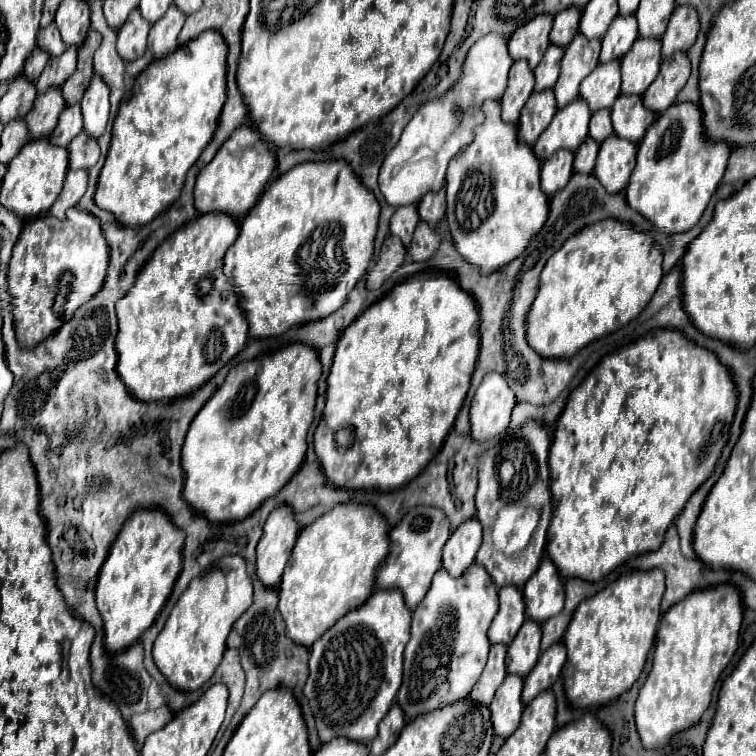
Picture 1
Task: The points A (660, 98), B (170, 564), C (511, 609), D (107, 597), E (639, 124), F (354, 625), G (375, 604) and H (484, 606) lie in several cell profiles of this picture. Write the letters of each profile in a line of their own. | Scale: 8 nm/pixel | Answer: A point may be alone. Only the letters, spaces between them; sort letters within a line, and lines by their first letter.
A
B D
C
E
F G
H

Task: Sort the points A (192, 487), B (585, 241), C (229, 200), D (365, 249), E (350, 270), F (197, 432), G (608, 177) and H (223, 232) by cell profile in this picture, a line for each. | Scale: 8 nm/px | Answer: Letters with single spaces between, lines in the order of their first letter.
A F
B
C
D E
G
H

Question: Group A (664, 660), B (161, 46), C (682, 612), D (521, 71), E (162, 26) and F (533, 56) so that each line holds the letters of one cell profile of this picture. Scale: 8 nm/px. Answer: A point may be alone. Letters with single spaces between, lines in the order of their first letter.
A C
B E
D
F

